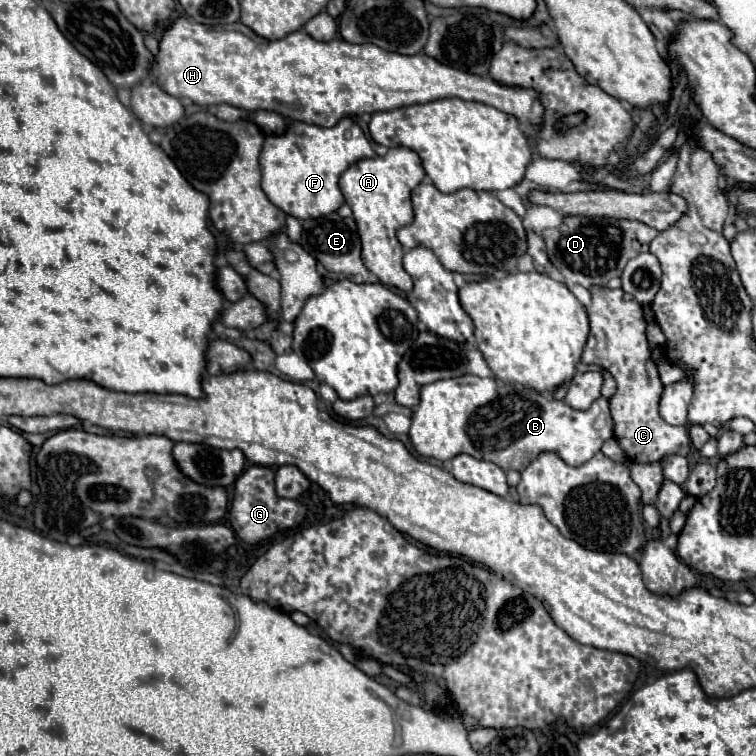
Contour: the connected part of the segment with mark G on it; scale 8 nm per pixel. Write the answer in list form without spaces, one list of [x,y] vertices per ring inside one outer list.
[[[250,466],[234,486],[234,498],[230,508],[230,524],[238,538],[246,544],[258,544],[280,530],[298,526],[304,520],[306,508],[296,500],[278,498],[274,494],[274,470],[264,466]]]

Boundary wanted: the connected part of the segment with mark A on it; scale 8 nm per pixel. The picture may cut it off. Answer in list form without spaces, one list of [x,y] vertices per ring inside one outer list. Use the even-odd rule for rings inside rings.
[[[394,146],[388,150],[386,156],[360,160],[340,176],[340,190],[346,198],[346,204],[354,212],[354,220],[362,240],[364,266],[372,274],[376,274],[384,286],[394,286],[402,292],[412,290],[412,278],[408,272],[404,272],[404,250],[396,238],[396,230],[412,224],[414,212],[410,194],[422,182],[422,178],[422,162],[418,154],[406,146]]]

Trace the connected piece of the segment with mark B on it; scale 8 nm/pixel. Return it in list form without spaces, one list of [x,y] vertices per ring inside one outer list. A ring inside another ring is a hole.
[[[464,374],[458,378],[438,380],[420,388],[420,404],[412,416],[410,440],[422,456],[432,456],[438,460],[450,460],[456,454],[470,454],[480,460],[498,464],[502,470],[522,472],[540,452],[556,452],[570,466],[580,466],[588,462],[602,444],[614,436],[612,416],[606,398],[598,398],[586,412],[572,410],[562,400],[546,400],[540,392],[524,388],[520,384],[506,384],[506,394],[496,384],[494,378],[480,378],[474,374]]]

